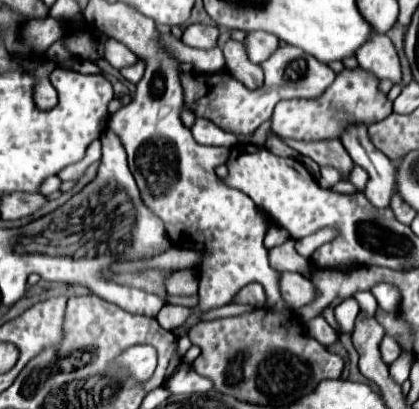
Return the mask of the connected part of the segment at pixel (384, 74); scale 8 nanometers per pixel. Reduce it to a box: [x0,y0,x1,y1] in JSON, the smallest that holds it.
[357,34,401,84]

